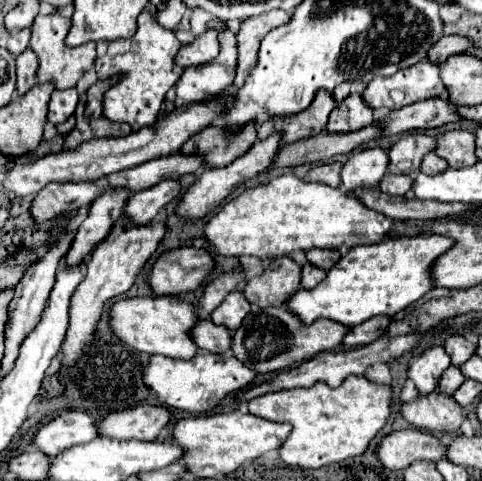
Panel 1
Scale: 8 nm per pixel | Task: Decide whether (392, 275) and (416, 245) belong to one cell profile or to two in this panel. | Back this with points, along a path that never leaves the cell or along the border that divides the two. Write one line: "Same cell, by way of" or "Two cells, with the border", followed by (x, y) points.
Same cell, by way of (404, 259)

